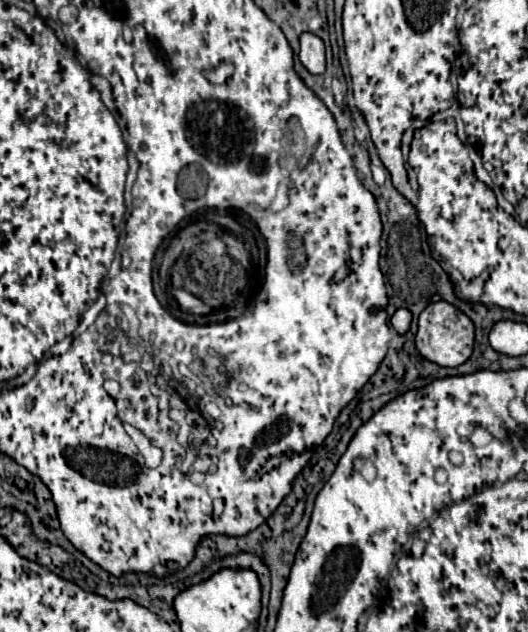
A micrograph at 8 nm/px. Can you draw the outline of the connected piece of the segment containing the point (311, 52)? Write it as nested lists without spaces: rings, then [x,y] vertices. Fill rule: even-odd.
[[[303,32],[299,58],[311,74],[323,74],[325,72],[325,44],[323,44],[323,40],[311,32]]]

